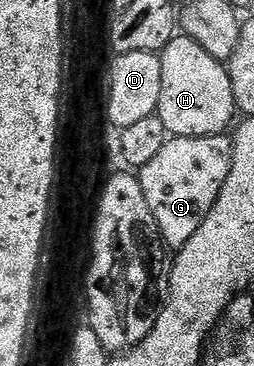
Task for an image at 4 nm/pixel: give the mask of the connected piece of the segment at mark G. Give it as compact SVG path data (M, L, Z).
M228 135L175 136L166 139L163 150L139 169L143 198L155 214L160 239L172 250L179 250L203 226L215 206L233 161L233 142Z

